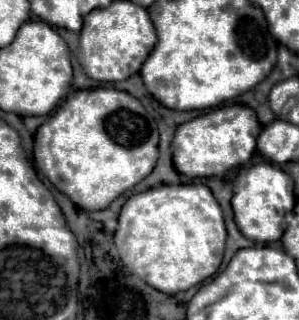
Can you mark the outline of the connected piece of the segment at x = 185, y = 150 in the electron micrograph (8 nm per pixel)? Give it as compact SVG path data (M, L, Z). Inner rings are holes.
M223 105L207 111L177 127L173 137L173 163L175 169L187 177L213 177L223 175L231 167L243 165L251 159L255 151L257 137L261 133L261 123L257 115L247 105Z

